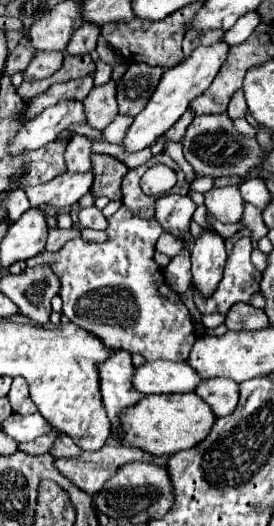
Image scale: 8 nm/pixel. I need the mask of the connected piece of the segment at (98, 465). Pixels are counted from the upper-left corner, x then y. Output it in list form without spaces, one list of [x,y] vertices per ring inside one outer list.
[[[107,442],[101,452],[81,452],[73,460],[57,458],[55,464],[57,470],[63,472],[63,476],[69,476],[69,480],[77,484],[77,488],[85,490],[87,494],[95,494],[123,464],[131,460],[147,460],[159,466],[167,466],[169,456],[147,456],[137,448],[117,448],[117,444]]]

